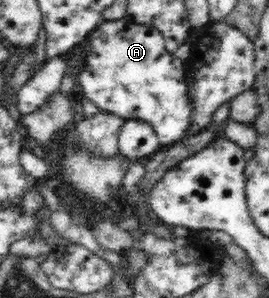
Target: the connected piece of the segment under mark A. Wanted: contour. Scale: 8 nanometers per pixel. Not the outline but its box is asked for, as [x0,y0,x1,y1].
[79,21,193,145]

